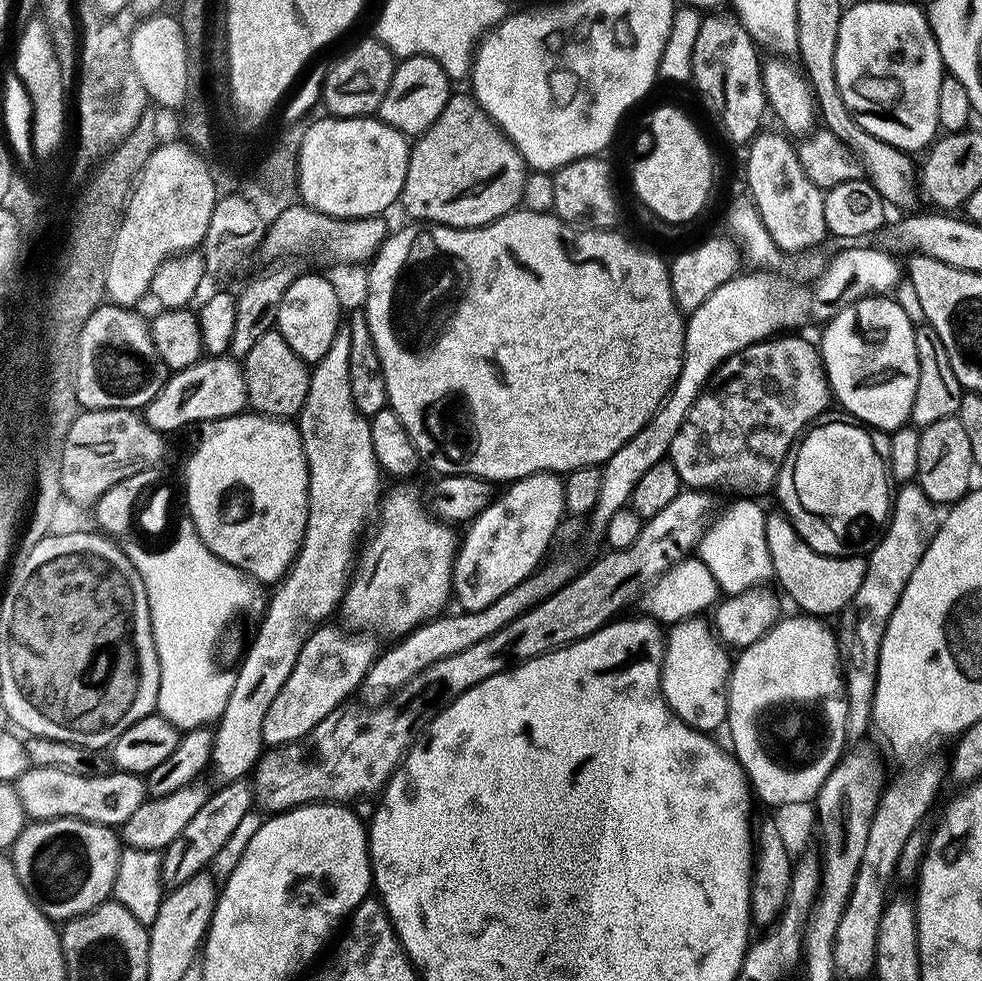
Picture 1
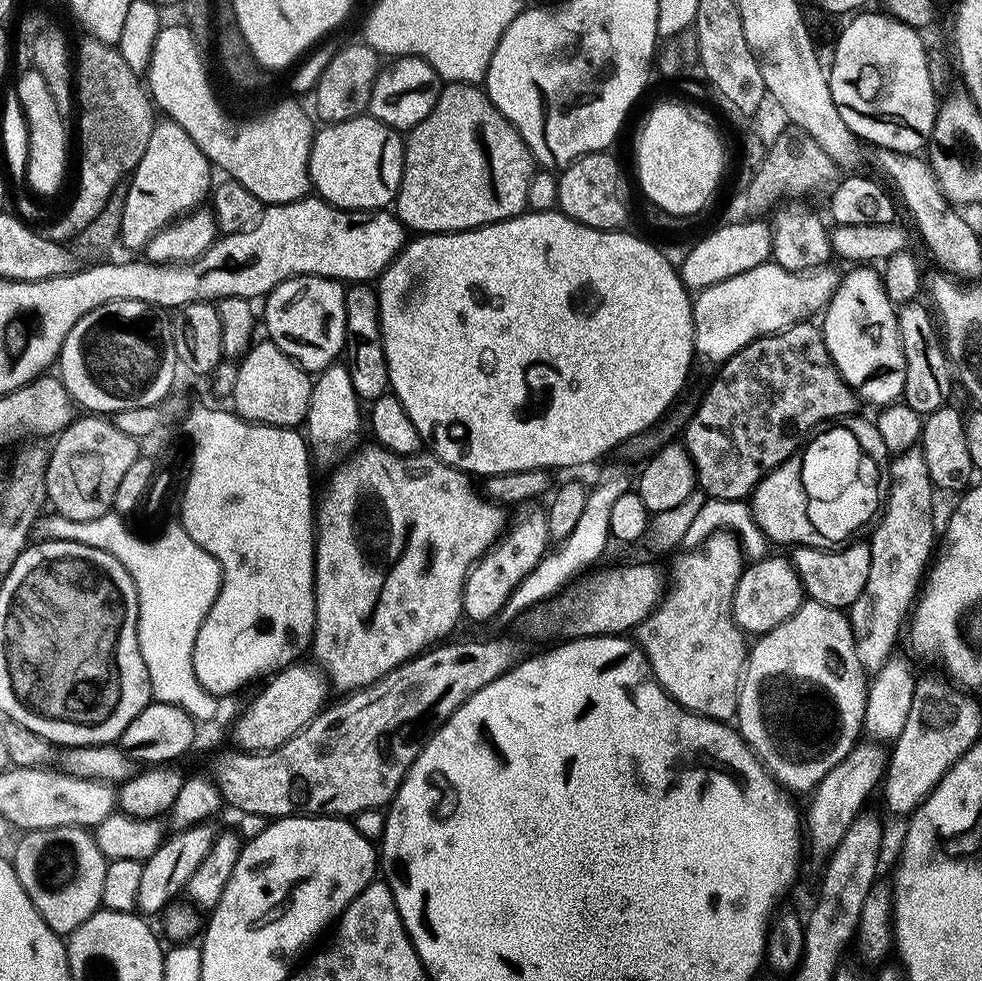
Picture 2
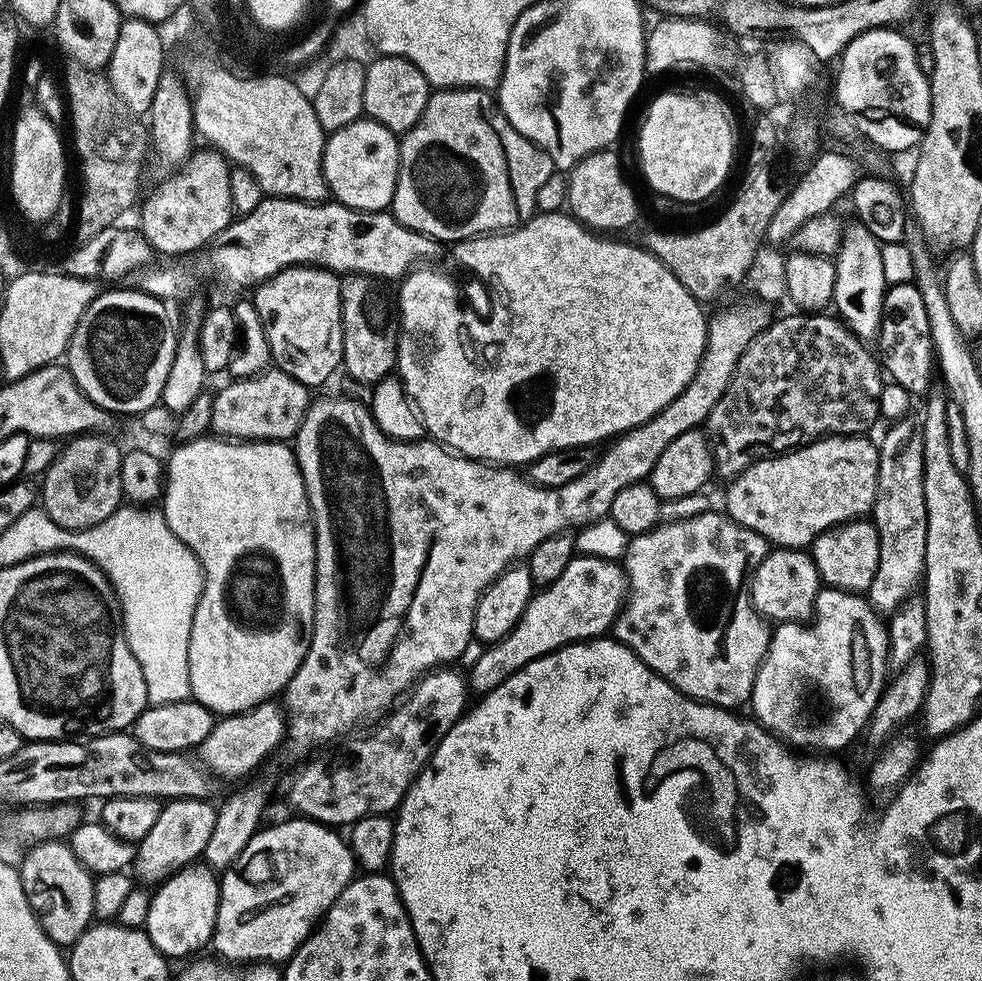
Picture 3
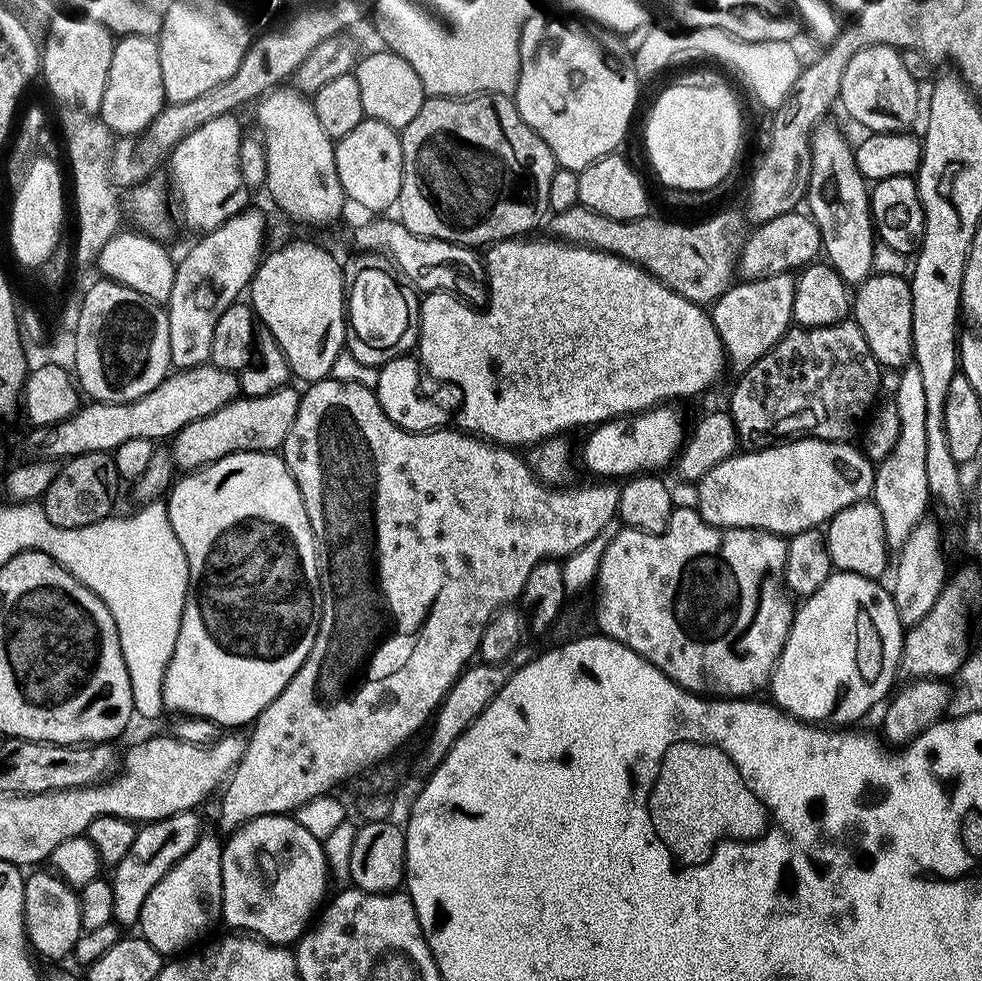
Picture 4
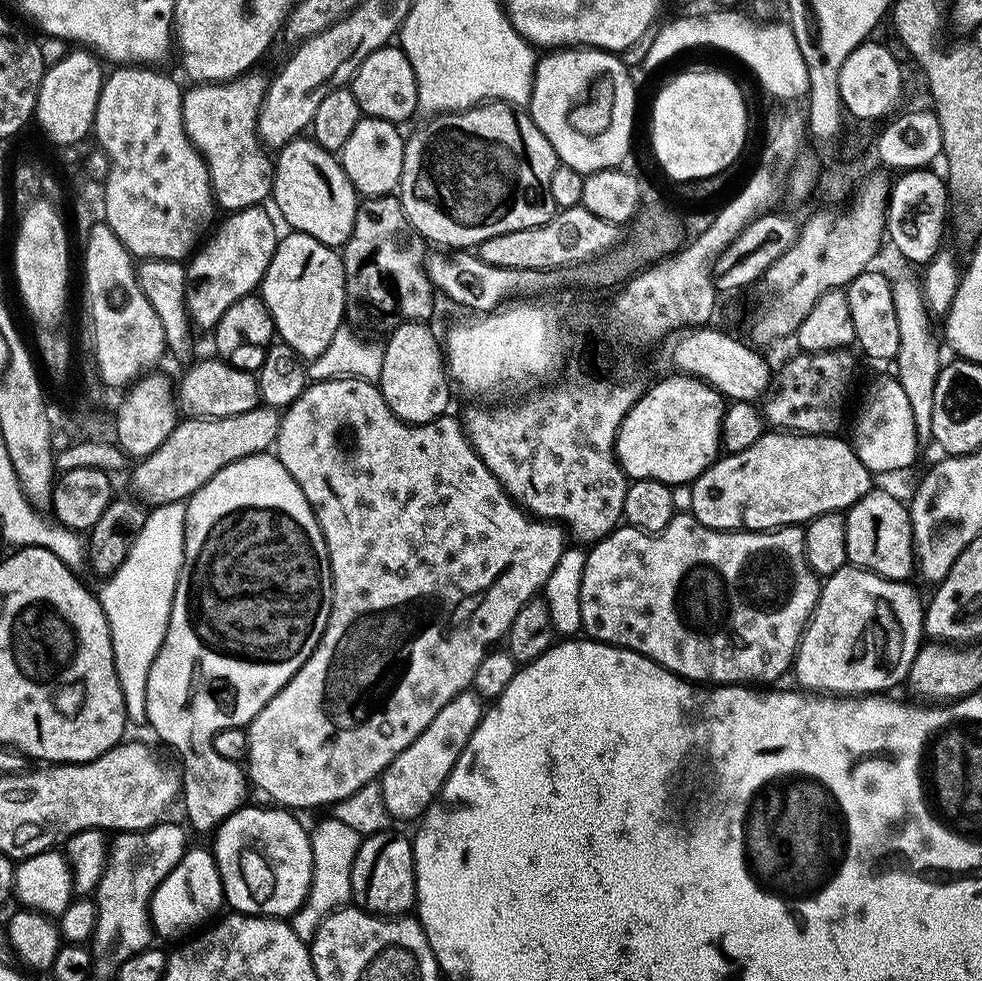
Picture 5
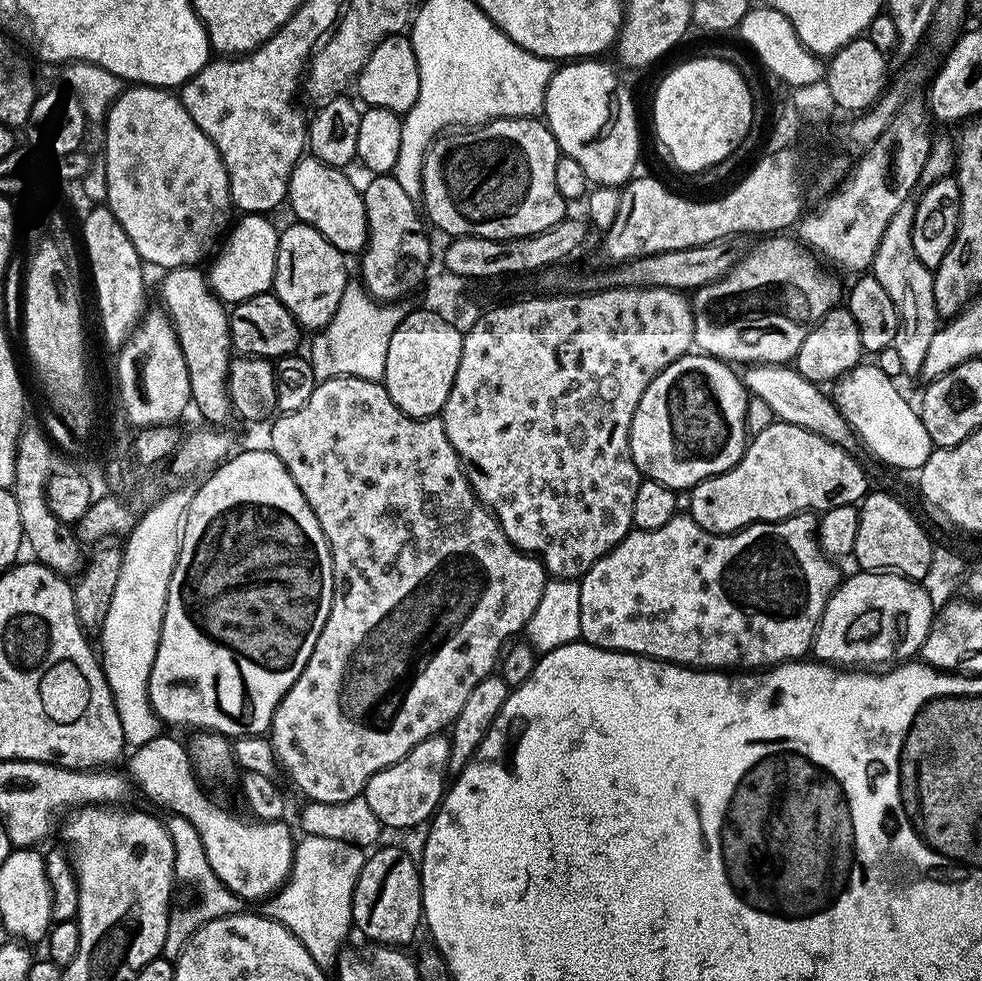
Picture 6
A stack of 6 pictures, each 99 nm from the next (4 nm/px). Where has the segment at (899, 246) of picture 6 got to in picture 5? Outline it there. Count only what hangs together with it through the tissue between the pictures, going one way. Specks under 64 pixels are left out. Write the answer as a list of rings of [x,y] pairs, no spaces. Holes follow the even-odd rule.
[[[912,276],[895,277],[892,280],[894,294],[894,314],[898,314],[898,354],[899,380],[902,390],[906,390],[906,398],[910,402],[910,410],[914,414],[916,433],[921,438],[931,437],[931,415],[934,414],[934,382],[938,382],[938,374],[942,367],[940,352],[936,349],[936,340],[932,337],[932,320],[928,303],[924,300],[924,290],[919,279]]]

